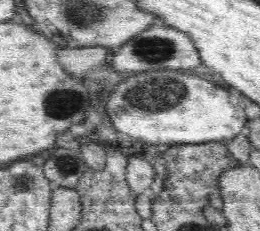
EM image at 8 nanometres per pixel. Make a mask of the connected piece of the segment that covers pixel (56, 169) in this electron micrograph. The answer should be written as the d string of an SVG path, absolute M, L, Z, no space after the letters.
M55 148L42 165L44 174L54 187L75 188L81 176L89 169L79 151Z

